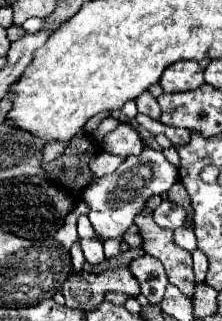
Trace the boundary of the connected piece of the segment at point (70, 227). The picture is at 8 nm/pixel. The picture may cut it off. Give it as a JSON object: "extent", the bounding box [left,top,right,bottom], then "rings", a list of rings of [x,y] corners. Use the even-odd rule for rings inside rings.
{"extent":[56,205,88,249],"rings":[[[78,205],[68,217],[66,217],[66,223],[58,229],[56,233],[56,241],[60,241],[66,249],[70,249],[76,241],[78,241],[78,233],[76,233],[76,221],[82,213],[88,213],[88,205]]]}

